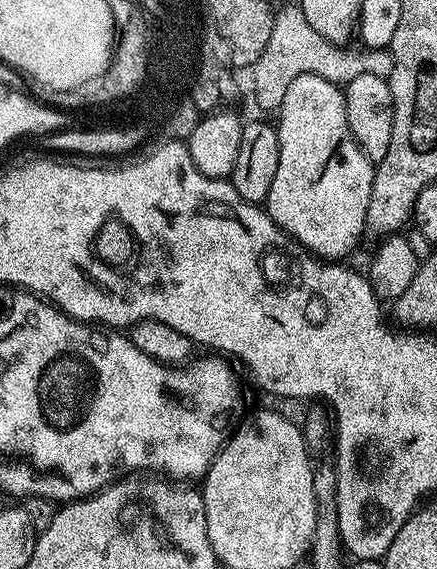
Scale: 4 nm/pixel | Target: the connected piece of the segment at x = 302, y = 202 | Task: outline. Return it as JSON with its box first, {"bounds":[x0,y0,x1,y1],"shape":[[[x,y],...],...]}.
{"bounds":[265,74,375,263],"shape":[[[315,74],[297,75],[284,93],[284,101],[277,108],[279,130],[279,162],[273,187],[265,202],[267,213],[277,228],[292,241],[299,242],[308,253],[335,263],[355,249],[359,236],[367,229],[369,195],[373,191],[375,165],[351,138],[344,90]]]}

